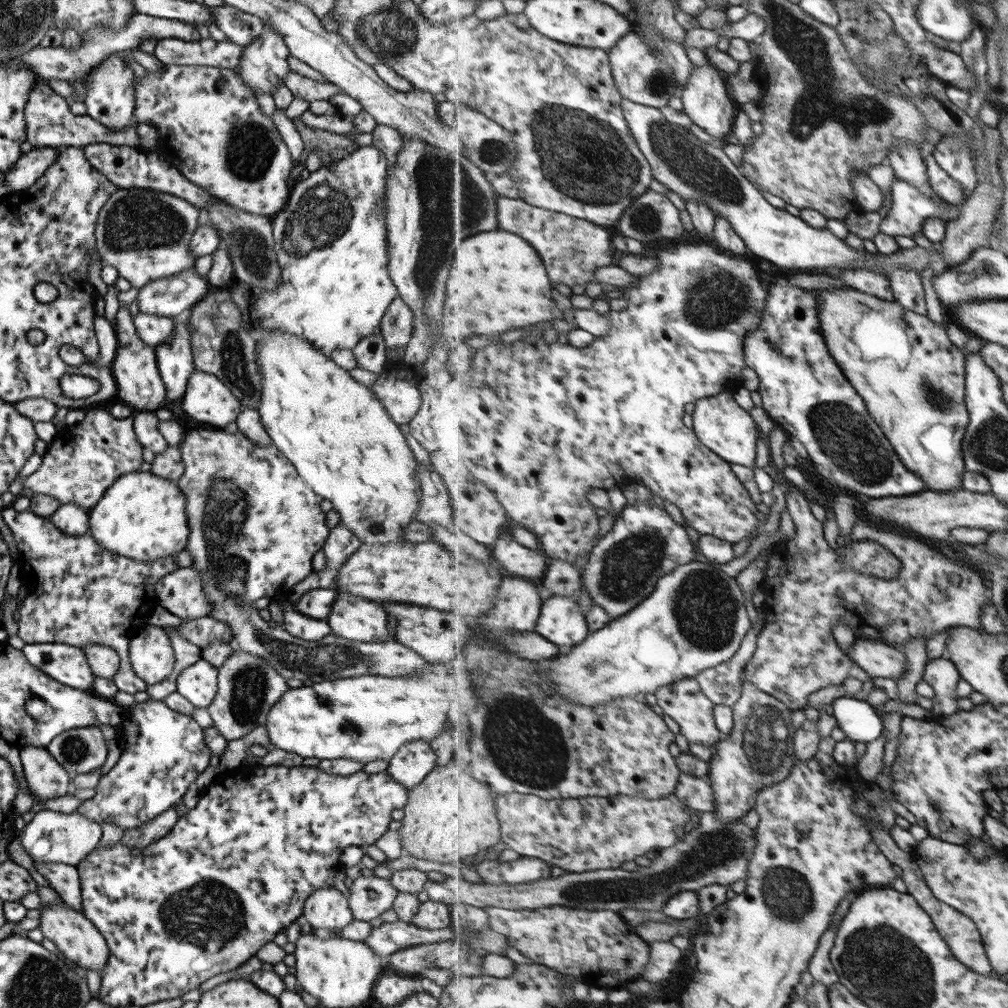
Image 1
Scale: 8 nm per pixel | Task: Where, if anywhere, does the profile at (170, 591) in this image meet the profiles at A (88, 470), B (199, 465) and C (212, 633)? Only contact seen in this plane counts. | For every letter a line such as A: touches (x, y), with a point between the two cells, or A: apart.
A: apart
B: touches (202, 588)
C: touches (194, 617)

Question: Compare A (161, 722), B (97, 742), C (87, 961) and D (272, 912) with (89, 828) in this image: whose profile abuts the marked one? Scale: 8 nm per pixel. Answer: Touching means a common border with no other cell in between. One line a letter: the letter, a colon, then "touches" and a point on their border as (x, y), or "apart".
A: touches (87, 818)
B: apart
C: apart
D: touches (85, 856)

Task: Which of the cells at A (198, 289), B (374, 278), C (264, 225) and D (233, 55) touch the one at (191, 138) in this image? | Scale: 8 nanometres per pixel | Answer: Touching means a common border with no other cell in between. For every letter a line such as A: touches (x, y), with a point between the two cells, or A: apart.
A: apart
B: touches (283, 204)
C: touches (241, 209)
D: touches (199, 64)

